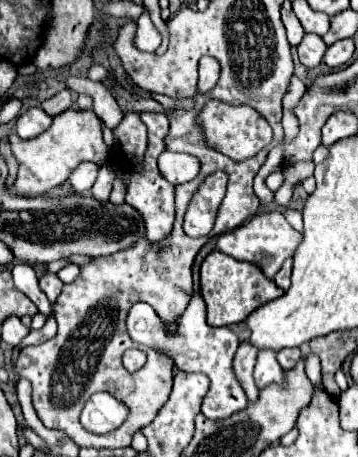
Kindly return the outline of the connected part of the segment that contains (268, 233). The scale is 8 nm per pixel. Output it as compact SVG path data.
M266 212L260 216L254 216L252 220L244 222L242 226L238 226L232 232L226 232L222 236L218 236L218 250L234 256L236 260L246 260L246 262L254 262L256 266L262 268L262 272L268 278L274 278L276 272L280 270L280 266L284 264L286 258L290 258L298 244L302 242L302 234L296 232L284 218L284 214L280 212Z

